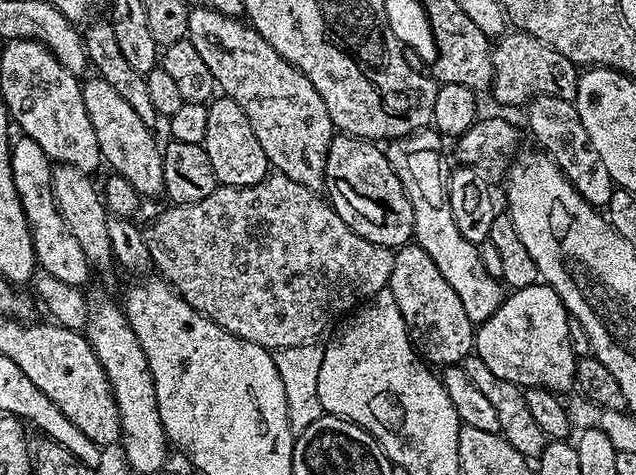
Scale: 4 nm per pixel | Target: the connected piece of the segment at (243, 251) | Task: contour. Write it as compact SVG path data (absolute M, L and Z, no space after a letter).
M281 174L267 175L265 180L247 188L219 186L212 194L208 194L208 198L204 198L200 202L166 206L166 209L159 214L158 220L152 221L148 226L145 225L144 231L148 242L148 254L152 254L152 262L157 275L170 287L175 288L184 298L184 302L188 302L188 306L192 306L200 314L204 314L209 320L216 322L232 335L253 344L259 344L261 348L267 350L291 348L317 341L319 339L317 336L337 316L345 317L347 314L353 313L356 306L369 301L379 290L387 287L394 266L394 252L391 249L360 238L360 234L353 232L340 218L340 214L336 214L333 206L319 193L308 190L308 186L300 186L300 182L292 182L292 178Z

